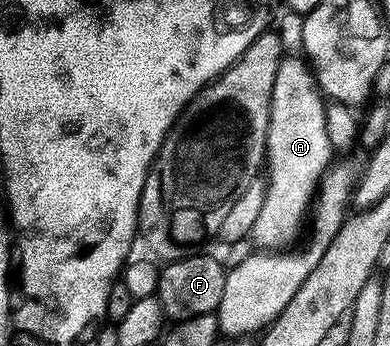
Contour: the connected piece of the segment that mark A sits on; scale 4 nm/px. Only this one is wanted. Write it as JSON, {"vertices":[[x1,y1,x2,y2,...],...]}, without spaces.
{"vertices":[[282,58,275,75,265,142,267,171,269,167,266,197,251,234,253,243,261,249,285,249,288,243,296,241,301,226,304,223,306,226,321,178,335,159,333,146,327,137,326,96,317,86,312,66,301,59]]}

